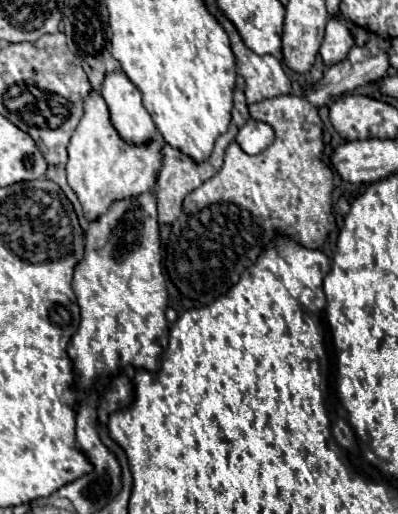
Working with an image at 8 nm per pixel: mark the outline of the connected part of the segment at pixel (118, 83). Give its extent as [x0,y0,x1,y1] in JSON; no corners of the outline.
[101,70,157,144]

